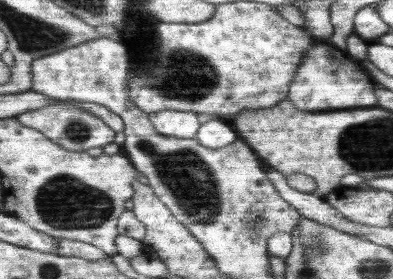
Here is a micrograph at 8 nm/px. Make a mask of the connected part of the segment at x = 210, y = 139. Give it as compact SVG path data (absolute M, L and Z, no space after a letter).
M221 117L203 118L195 138L203 147L209 149L227 147L238 139L231 122L221 120Z

